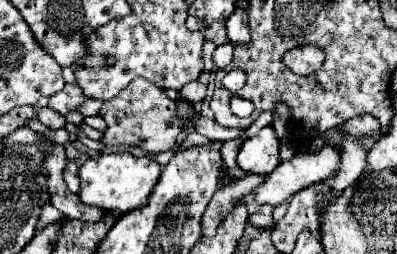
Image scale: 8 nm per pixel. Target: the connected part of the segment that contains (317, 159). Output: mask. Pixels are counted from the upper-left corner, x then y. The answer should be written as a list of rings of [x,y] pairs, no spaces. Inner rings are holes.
[[[326,145],[318,151],[308,151],[308,153],[298,151],[292,159],[280,161],[280,165],[270,175],[266,175],[266,181],[260,187],[256,187],[250,195],[244,195],[238,203],[242,203],[248,209],[248,215],[254,215],[260,211],[262,205],[280,205],[280,203],[288,201],[294,193],[298,193],[314,183],[334,177],[338,173],[338,169],[340,169],[340,147],[336,147],[336,145]]]

